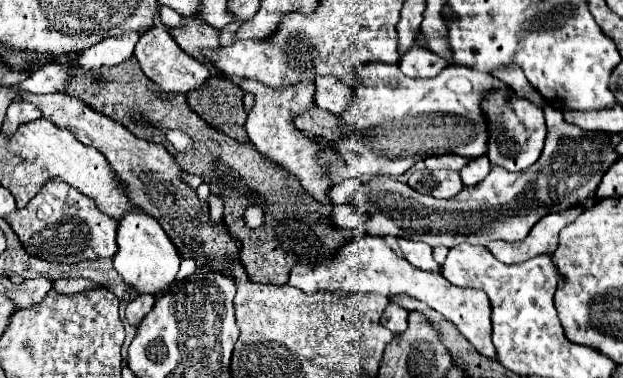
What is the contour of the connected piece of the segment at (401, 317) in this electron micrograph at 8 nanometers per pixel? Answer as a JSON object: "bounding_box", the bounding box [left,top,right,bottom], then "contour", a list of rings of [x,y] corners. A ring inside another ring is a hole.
{"bounding_box":[381,302,407,334],"contour":[[[389,302],[387,310],[383,312],[383,318],[381,318],[381,324],[385,328],[389,328],[393,334],[401,334],[405,328],[407,328],[407,310],[403,310],[401,306],[397,306],[395,302]]]}

